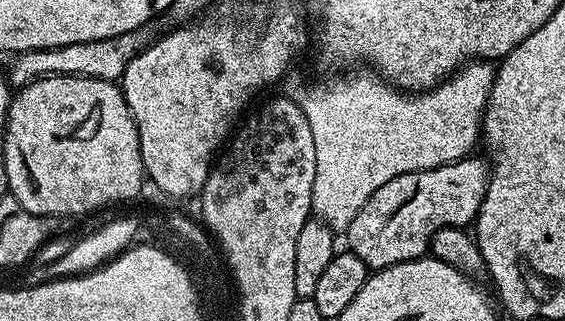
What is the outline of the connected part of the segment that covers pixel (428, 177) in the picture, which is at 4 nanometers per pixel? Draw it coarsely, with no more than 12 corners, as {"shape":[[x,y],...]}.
{"shape":[[483,158],[402,173],[359,209],[347,250],[370,269],[429,254],[467,228]]}

